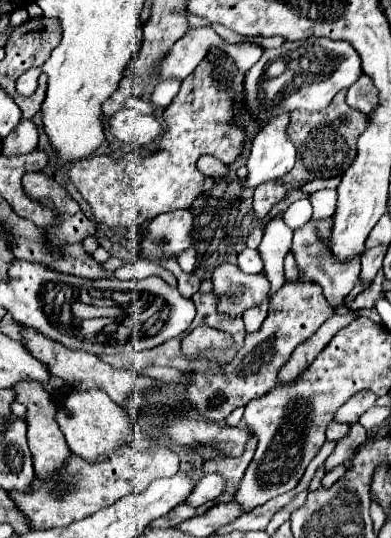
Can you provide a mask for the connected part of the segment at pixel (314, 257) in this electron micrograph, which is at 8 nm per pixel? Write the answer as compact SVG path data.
M311 221L295 231L291 253L295 255L295 263L297 263L301 279L307 281L307 277L311 277L315 283L319 283L323 287L323 295L325 295L325 299L329 301L331 307L343 305L345 297L351 293L351 289L353 289L353 285L355 285L357 277L359 277L359 271L361 271L359 259L349 261L349 265L341 265L339 261L333 261L331 253L329 253L329 245L317 237L317 231L315 231Z

